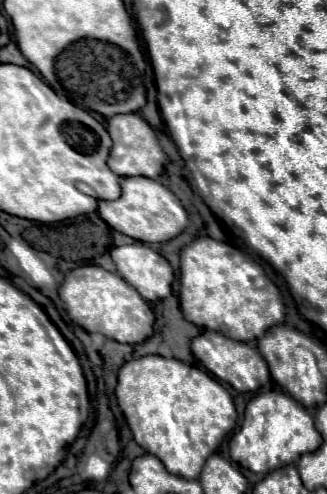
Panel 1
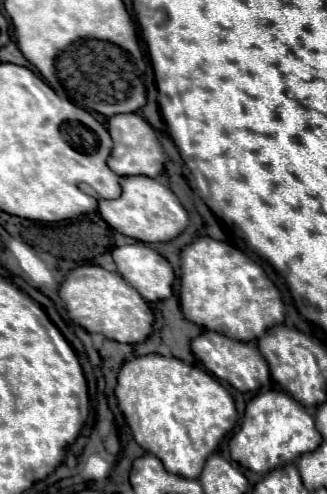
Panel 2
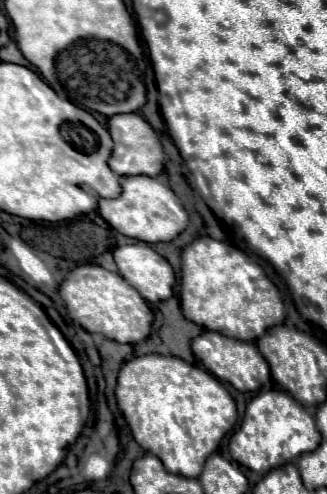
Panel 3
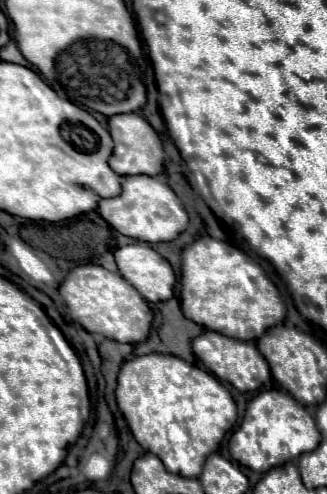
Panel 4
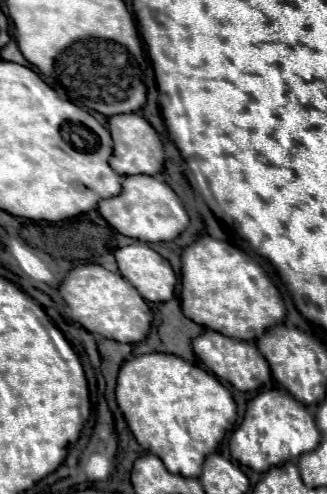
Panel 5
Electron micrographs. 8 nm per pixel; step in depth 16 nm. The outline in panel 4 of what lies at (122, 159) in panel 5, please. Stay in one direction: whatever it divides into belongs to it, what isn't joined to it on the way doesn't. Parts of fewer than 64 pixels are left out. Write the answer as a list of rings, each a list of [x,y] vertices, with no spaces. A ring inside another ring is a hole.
[[[116,114],[108,120],[108,130],[114,140],[110,168],[118,174],[148,174],[156,176],[164,168],[164,148],[156,130],[140,114]]]

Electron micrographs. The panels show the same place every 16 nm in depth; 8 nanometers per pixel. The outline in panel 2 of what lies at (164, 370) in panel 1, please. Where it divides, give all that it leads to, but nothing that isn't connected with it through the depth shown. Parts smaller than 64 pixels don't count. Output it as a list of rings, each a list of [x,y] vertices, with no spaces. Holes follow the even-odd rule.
[[[148,354],[128,360],[118,374],[116,386],[118,406],[124,412],[124,418],[132,430],[134,440],[150,454],[158,456],[168,472],[198,478],[204,466],[204,460],[218,448],[220,440],[234,428],[236,424],[236,406],[228,390],[206,370],[186,364],[180,358],[166,358],[160,354]]]

